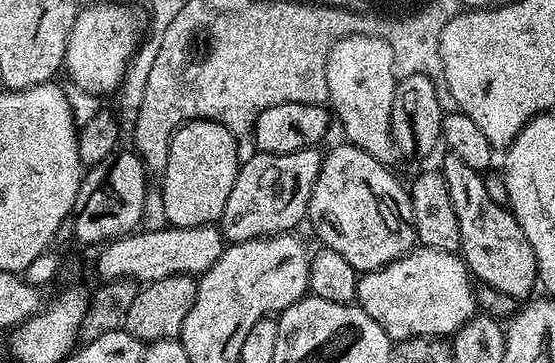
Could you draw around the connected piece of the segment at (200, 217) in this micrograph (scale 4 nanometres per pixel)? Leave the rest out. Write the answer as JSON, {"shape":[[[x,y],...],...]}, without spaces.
{"shape":[[[207,118],[183,122],[170,137],[168,164],[160,176],[167,223],[180,228],[221,223],[239,165],[238,142],[224,124]]]}

